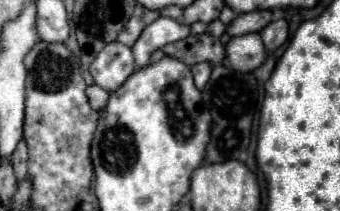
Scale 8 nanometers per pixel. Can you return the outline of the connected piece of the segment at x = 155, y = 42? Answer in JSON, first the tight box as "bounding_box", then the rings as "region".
{"bounding_box":[132,16,190,68],"region":[[[160,16],[156,22],[144,28],[138,42],[132,46],[132,52],[136,56],[138,68],[146,68],[150,64],[152,52],[164,48],[166,44],[174,44],[178,40],[184,40],[190,34],[190,28],[184,28],[178,20]]]}

